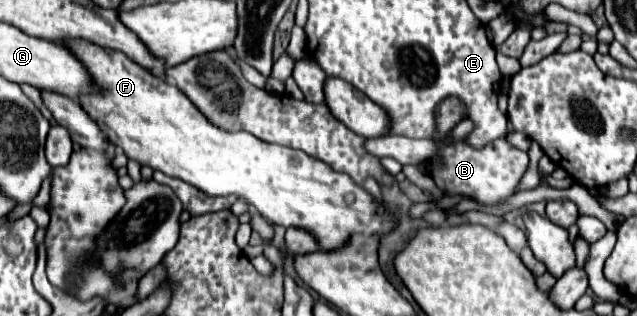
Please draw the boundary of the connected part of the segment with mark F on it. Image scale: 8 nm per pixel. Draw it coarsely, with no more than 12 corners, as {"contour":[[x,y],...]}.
{"contour":[[64,44],[80,106],[128,158],[238,194],[322,250],[386,234],[350,176],[214,128],[126,54]]}

